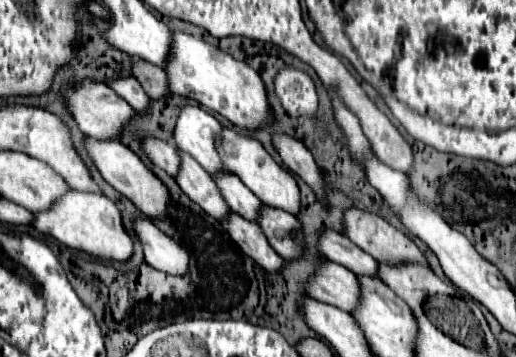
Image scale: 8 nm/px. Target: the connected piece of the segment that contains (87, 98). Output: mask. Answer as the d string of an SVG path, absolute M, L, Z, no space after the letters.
M90 80L70 88L66 92L66 102L68 102L68 108L74 116L74 120L78 122L80 130L86 136L92 136L92 138L98 138L98 140L108 140L108 138L120 140L128 122L136 118L136 110L130 108L128 102L124 98L120 98L110 86L96 84L96 82L90 82Z

